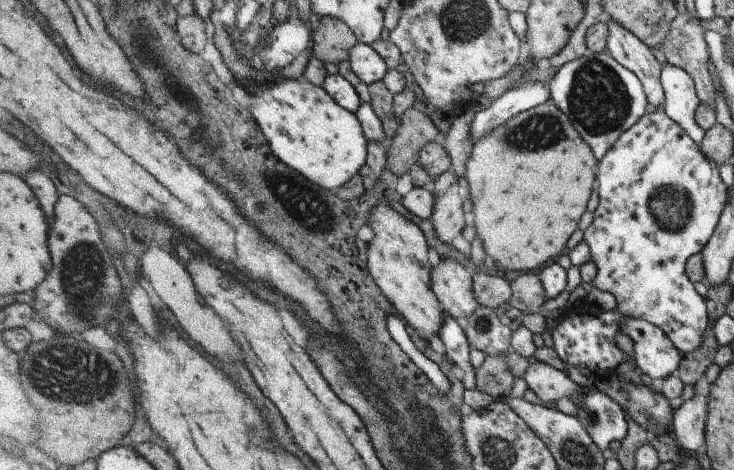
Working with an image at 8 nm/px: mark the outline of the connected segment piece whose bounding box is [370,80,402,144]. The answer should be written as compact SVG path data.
M384 80L370 86L371 105L373 111L383 122L387 141L397 136L397 130L402 126L402 120L395 116L394 98L395 95L387 88Z

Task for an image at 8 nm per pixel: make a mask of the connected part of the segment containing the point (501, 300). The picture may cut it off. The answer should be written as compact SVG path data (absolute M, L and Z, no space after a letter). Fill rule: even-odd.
M474 273L475 298L482 307L501 310L513 298L511 278Z

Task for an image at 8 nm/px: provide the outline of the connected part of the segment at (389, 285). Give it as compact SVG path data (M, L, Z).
M387 202L375 205L369 225L375 230L375 238L369 244L369 271L384 296L395 306L407 324L426 341L437 336L446 323L446 313L439 298L431 288L434 267L429 258L429 244L423 230L391 208Z

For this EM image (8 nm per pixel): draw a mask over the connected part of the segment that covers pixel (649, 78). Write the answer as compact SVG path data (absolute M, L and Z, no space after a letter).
M604 13L602 19L609 26L608 52L619 64L623 64L625 68L639 76L650 104L660 110L665 104L665 94L663 94L663 86L661 86L663 65L659 64L659 60L655 58L651 48L645 42L641 42L635 34Z

